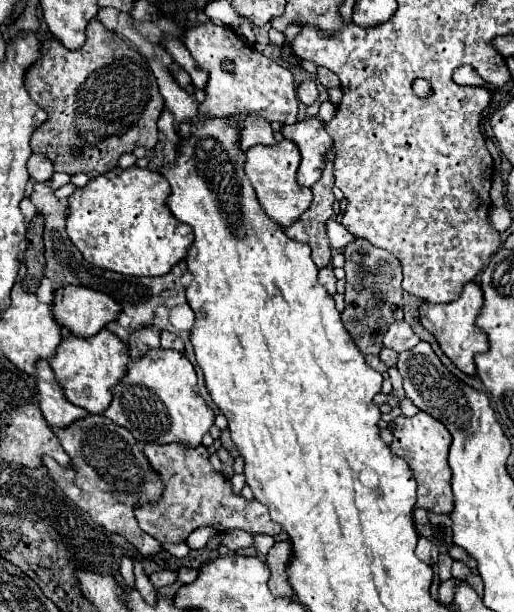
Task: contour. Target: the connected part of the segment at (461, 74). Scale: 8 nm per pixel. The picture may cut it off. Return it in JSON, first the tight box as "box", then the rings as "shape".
{"box":[453,67,483,85],"shape":[[[459,67],[453,73],[453,81],[459,85],[483,85],[483,79],[471,67]]]}

